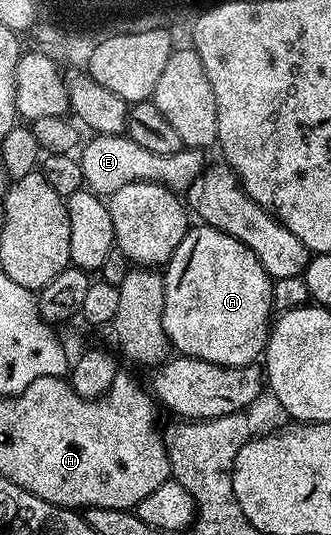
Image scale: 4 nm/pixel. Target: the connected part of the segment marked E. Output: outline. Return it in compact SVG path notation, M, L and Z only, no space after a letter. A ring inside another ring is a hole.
M94 135L85 140L80 151L82 165L82 181L95 195L108 197L121 189L123 185L133 183L163 183L173 191L185 192L202 175L203 169L208 166L203 152L197 147L183 147L182 150L169 155L168 153L151 153L148 149L136 145L130 136L120 135Z

